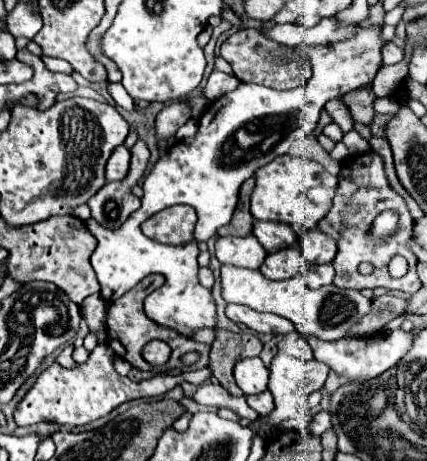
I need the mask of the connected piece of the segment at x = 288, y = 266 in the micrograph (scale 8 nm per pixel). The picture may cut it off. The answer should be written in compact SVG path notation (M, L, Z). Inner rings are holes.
M294 245L268 255L260 267L260 273L266 279L290 279L302 273L304 269L306 261L302 259L302 251L298 251L298 245Z

